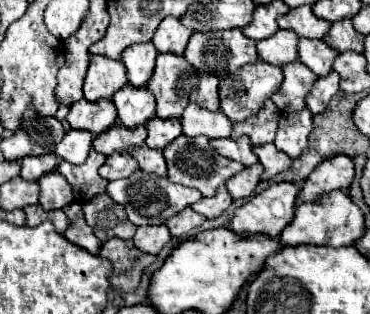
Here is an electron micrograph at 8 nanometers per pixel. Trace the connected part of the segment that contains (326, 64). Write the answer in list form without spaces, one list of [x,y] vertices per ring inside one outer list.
[[[306,37],[298,39],[298,53],[300,53],[300,61],[318,77],[326,75],[332,69],[332,61],[338,55],[332,47],[324,45],[324,41],[306,39]]]

